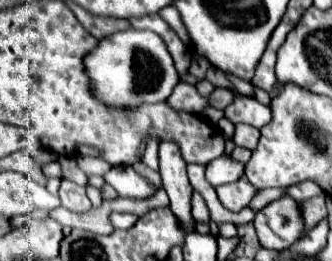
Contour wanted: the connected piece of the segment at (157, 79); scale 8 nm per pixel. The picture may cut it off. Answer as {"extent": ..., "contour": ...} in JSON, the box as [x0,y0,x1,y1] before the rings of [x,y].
{"extent":[85,29,177,107],"contour":[[[129,29],[101,39],[97,49],[85,57],[85,67],[97,99],[111,107],[159,103],[165,101],[177,85],[177,69],[167,45],[153,31]]]}

